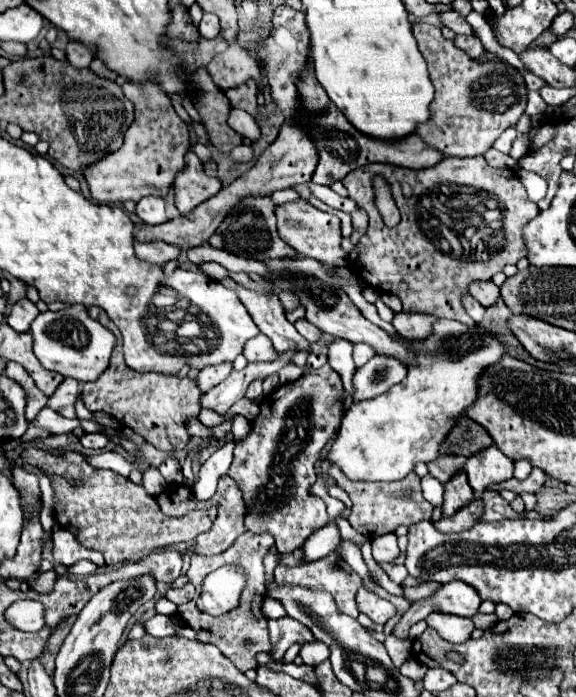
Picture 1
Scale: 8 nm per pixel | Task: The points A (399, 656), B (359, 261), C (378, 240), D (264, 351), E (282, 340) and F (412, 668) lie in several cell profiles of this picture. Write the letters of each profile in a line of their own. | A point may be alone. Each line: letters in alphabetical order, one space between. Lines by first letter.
A
B C
D
E
F

